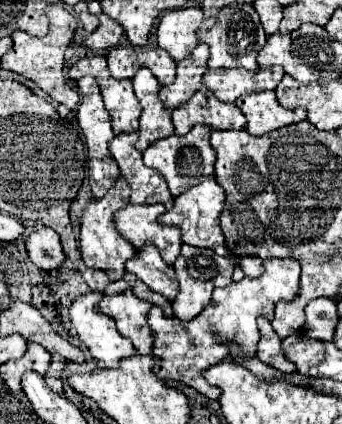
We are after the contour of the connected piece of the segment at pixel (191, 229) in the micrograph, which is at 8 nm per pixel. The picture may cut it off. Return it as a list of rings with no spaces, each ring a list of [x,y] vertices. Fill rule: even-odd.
[[[211,176],[211,178],[205,178],[201,184],[193,186],[191,190],[187,190],[185,194],[179,194],[175,198],[175,202],[173,202],[173,208],[159,216],[159,222],[161,224],[175,224],[175,226],[179,226],[185,244],[211,248],[217,254],[225,256],[227,248],[225,248],[225,242],[223,242],[223,232],[219,228],[219,214],[223,210],[223,202],[225,202],[225,192],[223,192],[223,188],[217,186],[215,176]]]

